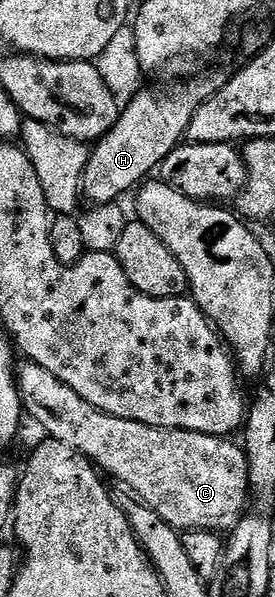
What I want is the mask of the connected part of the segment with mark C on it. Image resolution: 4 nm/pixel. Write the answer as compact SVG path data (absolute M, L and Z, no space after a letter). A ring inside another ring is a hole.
M21 362L16 373L16 384L27 418L31 422L33 419L44 430L43 434L47 438L62 441L62 445L70 445L70 449L78 449L78 453L85 455L109 480L117 479L121 488L150 505L150 509L154 509L154 513L158 513L158 517L162 517L166 525L175 527L181 533L231 533L244 520L250 507L250 488L248 458L239 442L228 437L193 431L163 431L160 427L107 415L94 409L94 405L82 401L82 397L78 397L78 393L70 389L70 385L58 381L54 373L46 373L46 369L42 369L42 365L37 363Z

